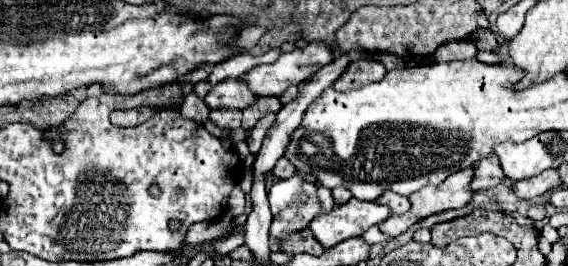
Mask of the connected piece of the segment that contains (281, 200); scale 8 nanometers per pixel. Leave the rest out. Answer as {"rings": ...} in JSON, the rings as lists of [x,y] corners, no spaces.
{"rings":[[[298,173],[292,175],[290,179],[274,181],[274,185],[268,191],[268,201],[270,201],[272,215],[278,215],[286,207],[290,207],[296,199],[302,197],[302,183],[306,183],[306,179],[300,177]]]}

